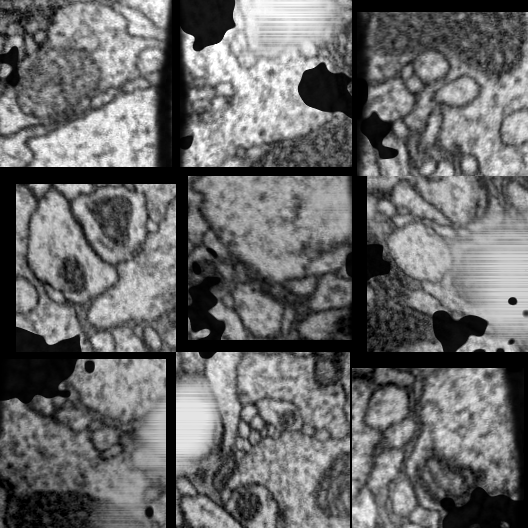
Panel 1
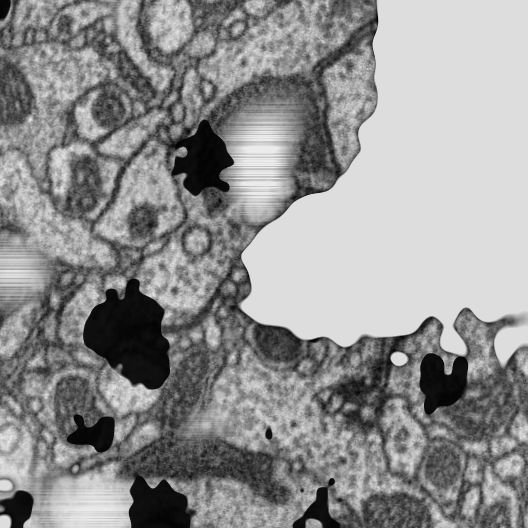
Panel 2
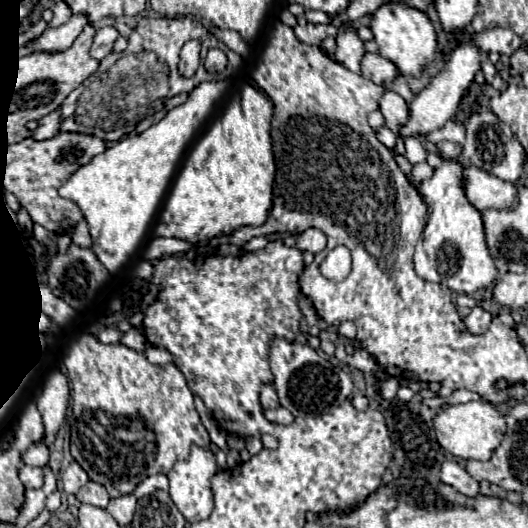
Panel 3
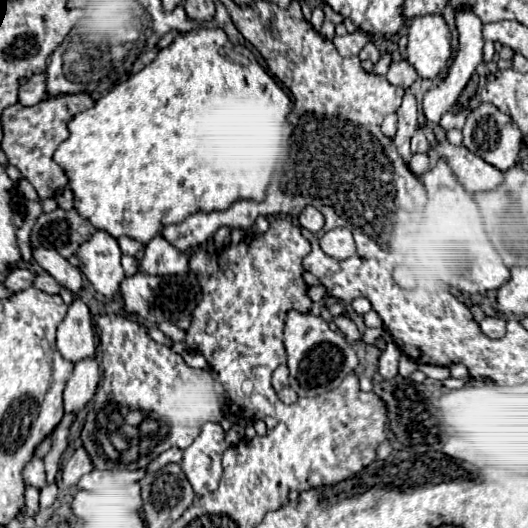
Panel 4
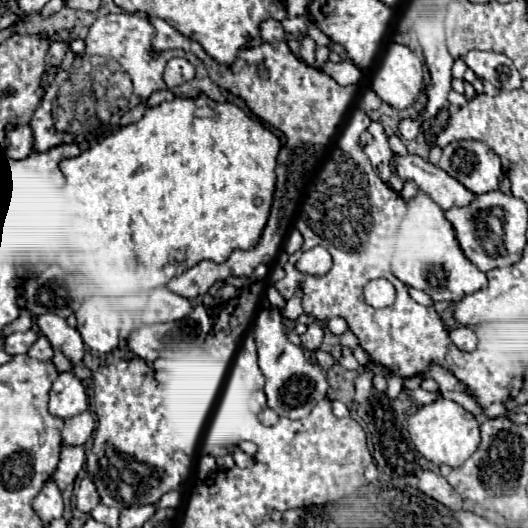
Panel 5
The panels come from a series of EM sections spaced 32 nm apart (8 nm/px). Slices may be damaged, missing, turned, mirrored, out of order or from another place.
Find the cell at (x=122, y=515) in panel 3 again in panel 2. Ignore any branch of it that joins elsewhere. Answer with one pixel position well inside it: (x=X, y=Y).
(x=473, y=472)

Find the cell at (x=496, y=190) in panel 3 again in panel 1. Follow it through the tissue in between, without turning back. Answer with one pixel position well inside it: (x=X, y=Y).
(x=201, y=513)

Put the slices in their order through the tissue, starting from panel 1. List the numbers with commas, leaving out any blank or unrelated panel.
1, 5, 2, 4, 3

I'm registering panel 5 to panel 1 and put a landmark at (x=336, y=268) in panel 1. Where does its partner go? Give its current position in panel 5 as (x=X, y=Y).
(x=166, y=283)

